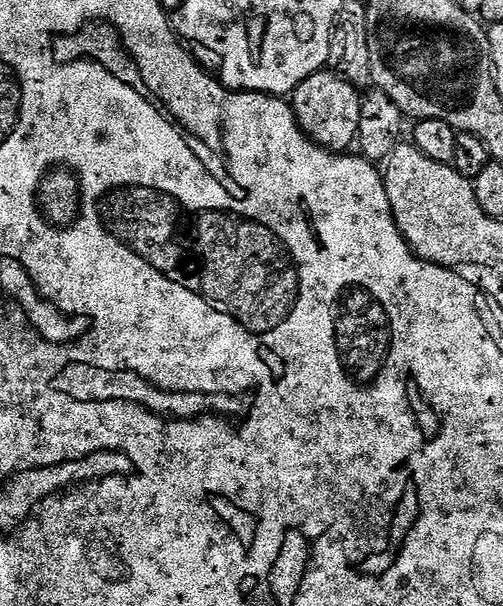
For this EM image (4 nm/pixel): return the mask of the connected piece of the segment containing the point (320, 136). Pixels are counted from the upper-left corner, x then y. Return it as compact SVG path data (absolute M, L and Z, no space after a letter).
M321 70L315 72L291 93L290 103L296 118L317 144L327 146L341 154L357 143L360 135L360 101L362 92L357 85L342 78L337 72Z

